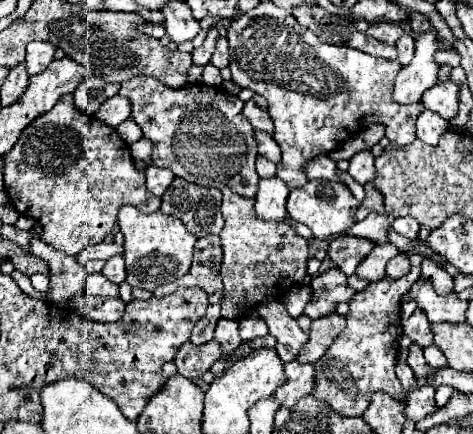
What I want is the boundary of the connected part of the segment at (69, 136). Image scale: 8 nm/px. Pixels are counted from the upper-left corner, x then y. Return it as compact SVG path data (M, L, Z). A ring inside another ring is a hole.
M64 96L50 112L36 118L20 136L16 146L4 156L4 188L14 208L28 218L34 218L44 228L44 242L52 244L64 254L78 256L84 248L100 244L116 224L118 210L124 204L136 206L144 214L152 214L160 208L160 198L146 190L146 178L136 170L128 144L120 134L104 122L78 112L72 96Z

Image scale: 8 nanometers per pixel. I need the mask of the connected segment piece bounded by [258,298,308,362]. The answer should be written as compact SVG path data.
M268 298L258 306L260 318L270 328L270 334L276 336L278 346L276 354L282 362L292 362L300 354L300 348L308 342L308 334L298 326L298 322L288 314L286 306L278 298Z

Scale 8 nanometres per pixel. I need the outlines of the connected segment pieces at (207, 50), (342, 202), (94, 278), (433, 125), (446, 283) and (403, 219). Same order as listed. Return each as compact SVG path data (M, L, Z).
M210 28L208 38L204 40L204 44L192 52L192 60L194 60L194 64L206 66L206 64L210 62L212 54L214 54L214 48L216 48L216 38L218 38L218 36L220 36L218 30L216 30L216 28Z
M310 180L304 188L296 188L290 192L286 210L294 222L306 224L316 238L326 240L326 238L344 234L352 228L352 224L356 222L358 206L360 204L352 196L348 186L338 184L338 182L330 182L330 180Z
M90 274L88 276L88 294L94 296L118 296L118 286L112 284L102 274Z
M424 110L424 112L418 116L418 120L416 120L416 136L418 136L422 142L430 144L430 146L436 146L438 140L440 140L440 136L442 136L448 128L450 128L450 124L448 124L444 118L440 118L440 116L436 116L434 112L430 112L430 110Z
M426 258L422 262L422 276L426 276L432 282L432 286L438 294L450 294L452 292L452 276L446 270L442 270L432 258Z
M400 216L400 218L394 220L392 228L398 234L406 236L406 238L416 238L418 236L418 230L420 230L420 224L416 220L412 220L412 216Z

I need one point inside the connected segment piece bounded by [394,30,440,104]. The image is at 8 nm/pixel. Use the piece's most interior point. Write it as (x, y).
(413, 80)

